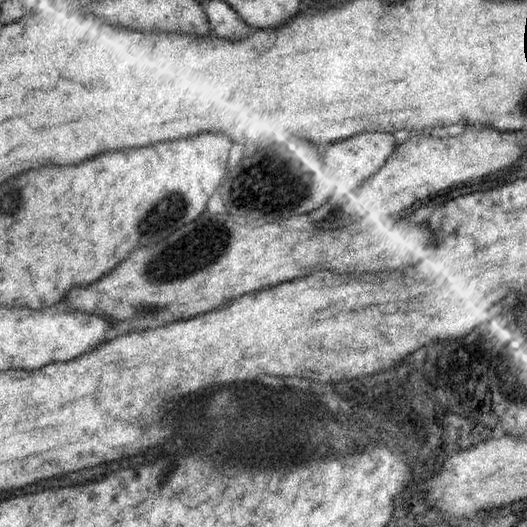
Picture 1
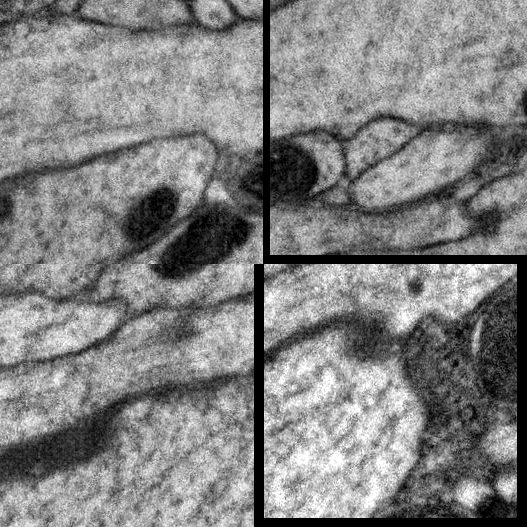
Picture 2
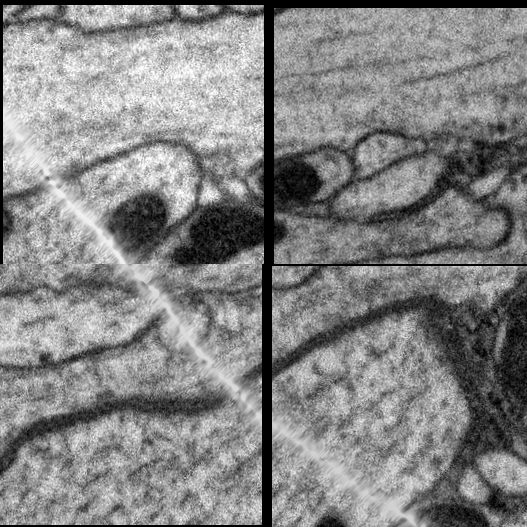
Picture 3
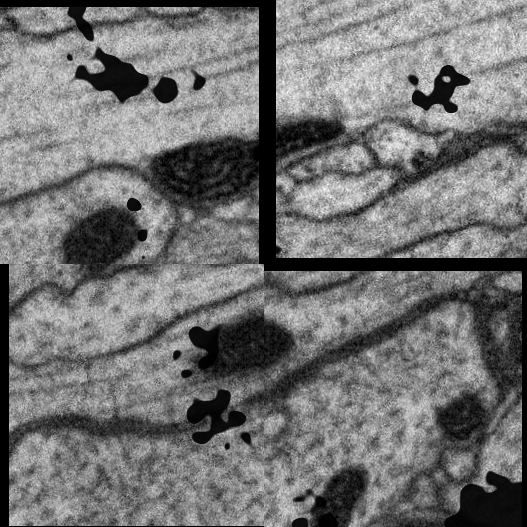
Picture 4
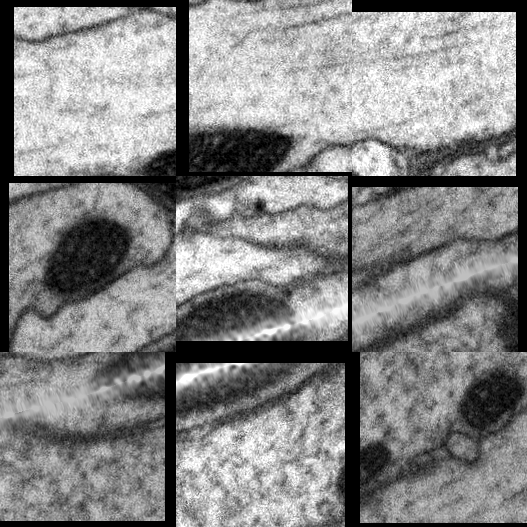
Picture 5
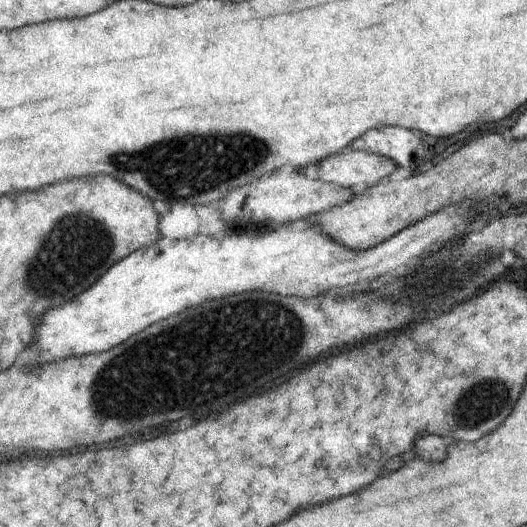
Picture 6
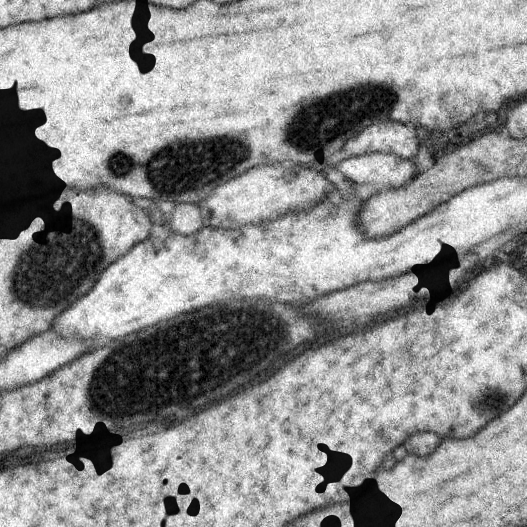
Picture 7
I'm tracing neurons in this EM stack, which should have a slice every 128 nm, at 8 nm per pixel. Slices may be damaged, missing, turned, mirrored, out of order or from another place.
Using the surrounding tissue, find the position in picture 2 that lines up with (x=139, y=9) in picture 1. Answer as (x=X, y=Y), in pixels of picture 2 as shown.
(x=143, y=12)

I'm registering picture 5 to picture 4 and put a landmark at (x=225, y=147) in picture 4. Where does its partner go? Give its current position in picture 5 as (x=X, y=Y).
(x=236, y=139)

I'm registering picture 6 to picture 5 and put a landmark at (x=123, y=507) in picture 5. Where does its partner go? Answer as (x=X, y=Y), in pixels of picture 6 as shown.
(x=128, y=516)

